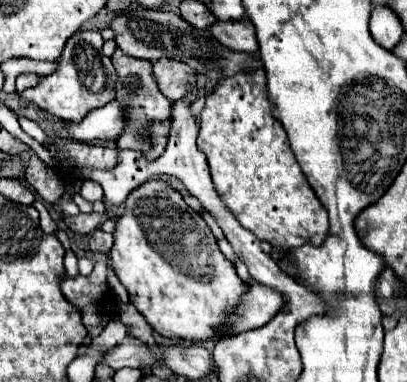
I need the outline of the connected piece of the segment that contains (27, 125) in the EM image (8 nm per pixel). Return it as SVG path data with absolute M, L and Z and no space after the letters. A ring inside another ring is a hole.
M17 114L19 116L19 122L21 122L21 128L31 136L31 138L35 138L39 144L45 144L45 142L49 142L49 136L39 128L39 124L35 124L33 120L29 120L29 118L25 118L23 114Z

